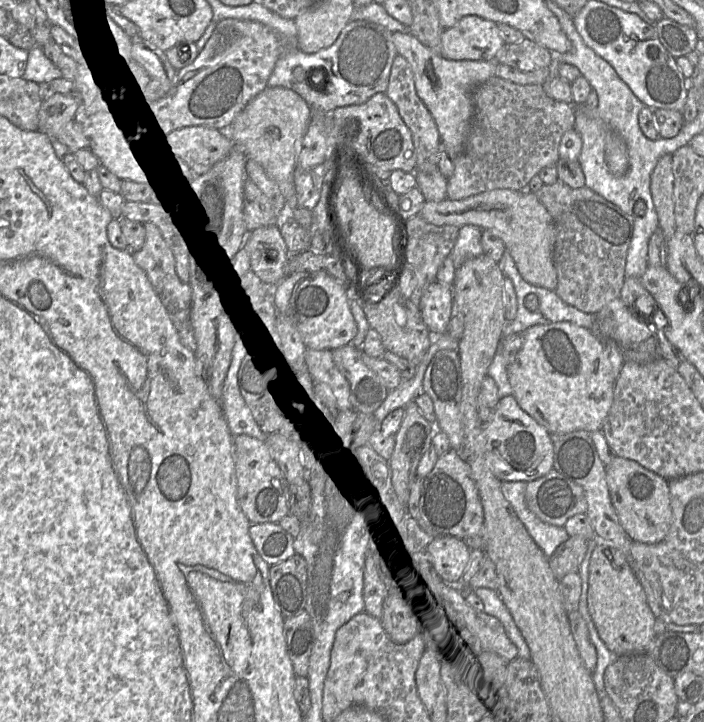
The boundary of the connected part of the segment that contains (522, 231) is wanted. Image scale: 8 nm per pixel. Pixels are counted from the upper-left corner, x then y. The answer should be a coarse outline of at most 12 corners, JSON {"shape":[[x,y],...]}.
{"shape":[[535,193],[426,201],[436,226],[496,231],[526,282],[556,290],[555,226]]}

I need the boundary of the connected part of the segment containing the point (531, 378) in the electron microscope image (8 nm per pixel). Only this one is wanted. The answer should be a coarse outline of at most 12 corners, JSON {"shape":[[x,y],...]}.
{"shape":[[534,325],[507,369],[550,434],[601,430],[616,379],[596,334]]}

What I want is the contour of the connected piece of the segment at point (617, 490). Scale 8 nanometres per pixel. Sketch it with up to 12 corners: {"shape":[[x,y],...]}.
{"shape":[[634,460],[606,466],[630,539],[661,542],[672,522],[668,480]]}

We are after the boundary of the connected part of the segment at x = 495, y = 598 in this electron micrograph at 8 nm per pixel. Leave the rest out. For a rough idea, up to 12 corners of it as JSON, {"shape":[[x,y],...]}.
{"shape":[[497,591],[475,594],[484,613],[502,624],[518,657],[531,659],[528,645]]}

